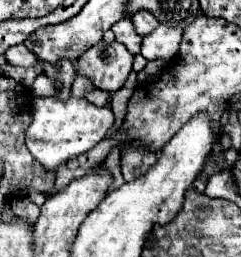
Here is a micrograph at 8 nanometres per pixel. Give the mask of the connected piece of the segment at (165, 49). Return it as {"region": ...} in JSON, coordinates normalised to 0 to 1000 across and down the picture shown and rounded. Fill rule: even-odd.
{"region":[[[660,93],[635,132],[593,140],[593,171],[585,171],[585,210],[610,233],[651,233],[651,226],[710,226],[734,210],[743,195],[743,163],[751,163],[751,109],[710,109],[685,93]]]}

